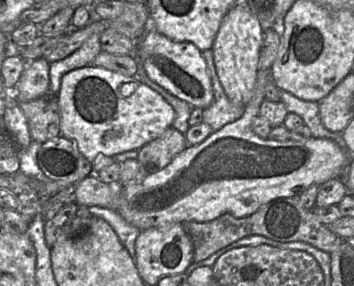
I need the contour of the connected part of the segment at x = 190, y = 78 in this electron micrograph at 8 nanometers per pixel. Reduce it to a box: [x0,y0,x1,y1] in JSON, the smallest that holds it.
[137,30,214,109]

